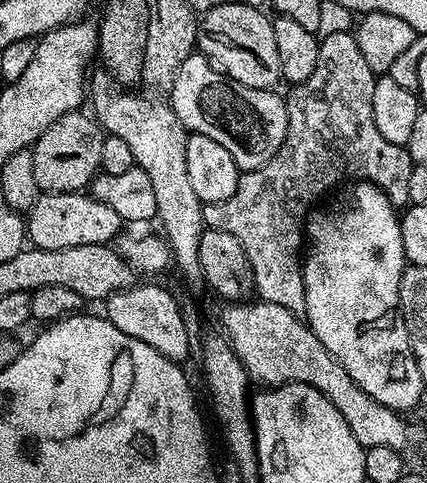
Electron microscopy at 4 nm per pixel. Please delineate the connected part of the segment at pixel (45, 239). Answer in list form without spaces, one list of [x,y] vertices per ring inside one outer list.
[[[78,191],[41,194],[39,201],[26,213],[27,242],[38,249],[74,249],[74,245],[108,245],[121,234],[120,227],[122,228],[122,221],[118,213],[110,209],[110,205],[102,205],[102,201],[95,199],[92,194]]]

